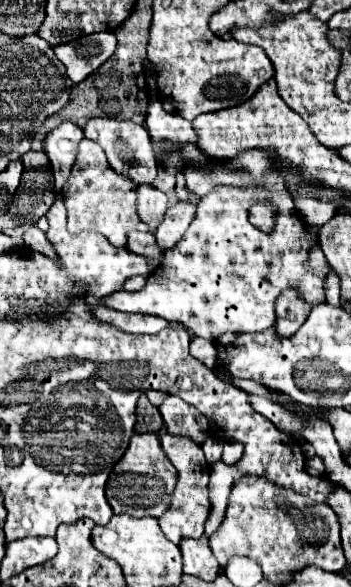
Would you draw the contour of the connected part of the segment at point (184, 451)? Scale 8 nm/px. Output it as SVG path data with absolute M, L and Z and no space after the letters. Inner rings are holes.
M162 435L160 439L162 449L166 453L166 457L172 461L172 465L178 469L178 483L176 489L172 493L172 501L168 511L158 519L164 535L172 541L172 543L180 543L182 537L202 537L204 535L204 523L210 515L210 499L208 499L208 461L204 459L202 447L198 443L194 443L192 439L180 437L180 435Z

